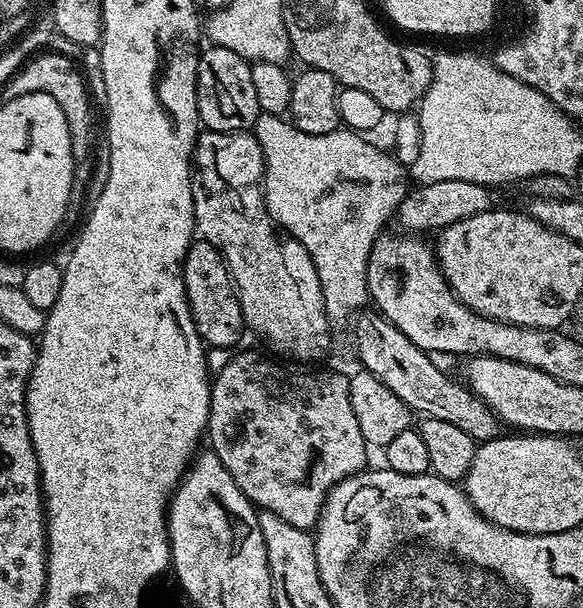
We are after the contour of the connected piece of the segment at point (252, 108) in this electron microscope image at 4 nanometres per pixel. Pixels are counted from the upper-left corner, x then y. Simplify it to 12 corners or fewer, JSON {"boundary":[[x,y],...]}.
{"boundary":[[204,48],[197,107],[204,130],[242,133],[261,112],[251,65]]}

